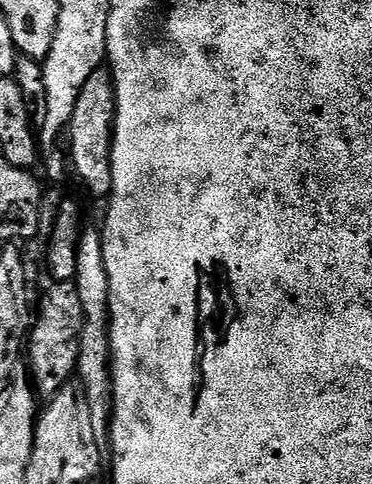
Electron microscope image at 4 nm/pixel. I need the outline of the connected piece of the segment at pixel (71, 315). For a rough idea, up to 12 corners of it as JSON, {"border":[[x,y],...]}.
{"border":[[54,281],[28,334],[32,384],[49,399],[75,376],[84,307]]}

